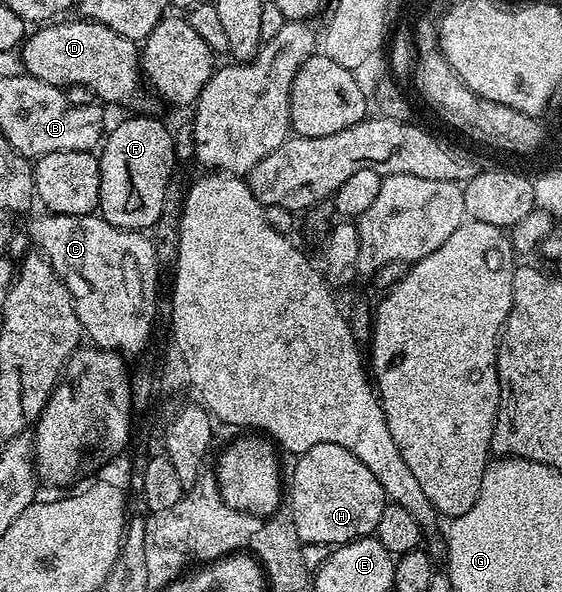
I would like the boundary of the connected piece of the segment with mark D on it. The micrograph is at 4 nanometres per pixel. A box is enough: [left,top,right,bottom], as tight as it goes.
[20,21,146,106]

